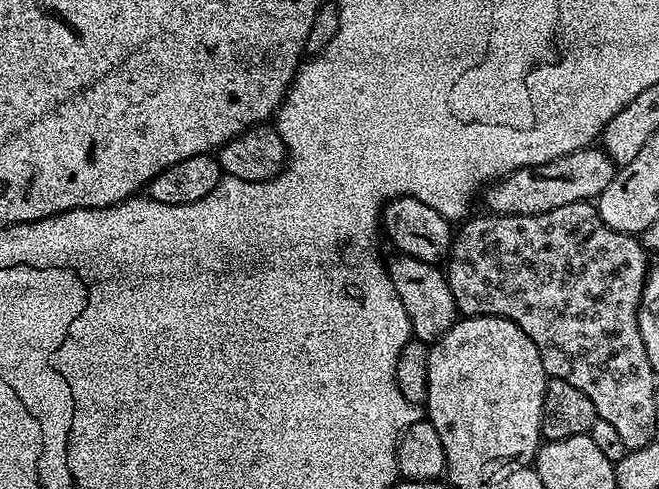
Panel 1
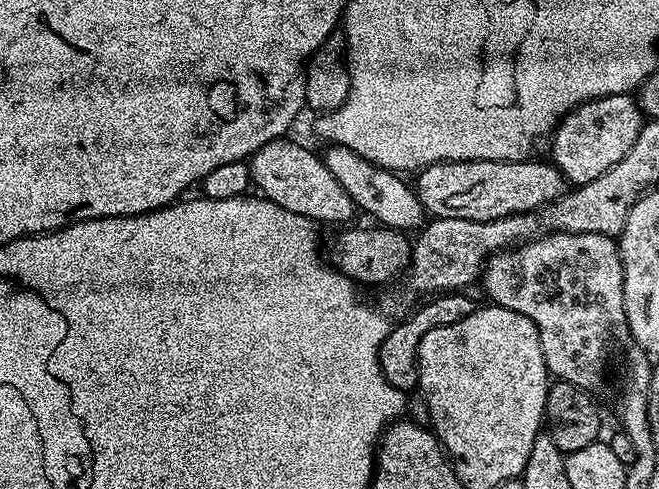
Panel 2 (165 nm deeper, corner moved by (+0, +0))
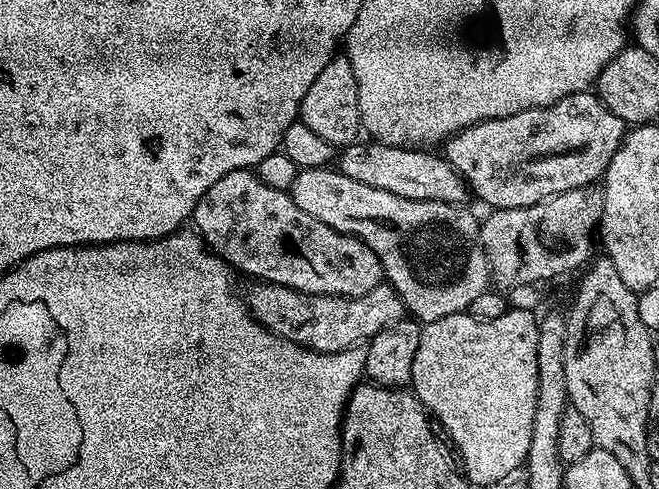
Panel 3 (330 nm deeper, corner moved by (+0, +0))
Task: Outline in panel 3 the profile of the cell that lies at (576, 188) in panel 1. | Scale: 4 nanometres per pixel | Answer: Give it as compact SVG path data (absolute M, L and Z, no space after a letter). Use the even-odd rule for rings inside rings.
M357 142L339 149L338 170L354 182L366 182L377 190L390 190L402 198L433 200L447 204L464 204L470 196L470 189L464 179L450 166L443 155L425 150L420 146L401 146L379 142ZM340 160L340 164L339 164ZM467 198L467 199L466 199Z

